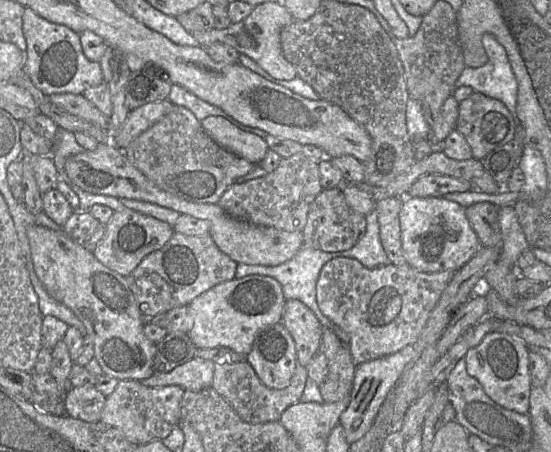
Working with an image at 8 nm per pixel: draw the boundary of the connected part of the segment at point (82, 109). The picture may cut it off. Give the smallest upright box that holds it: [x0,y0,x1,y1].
[50,93,108,129]

